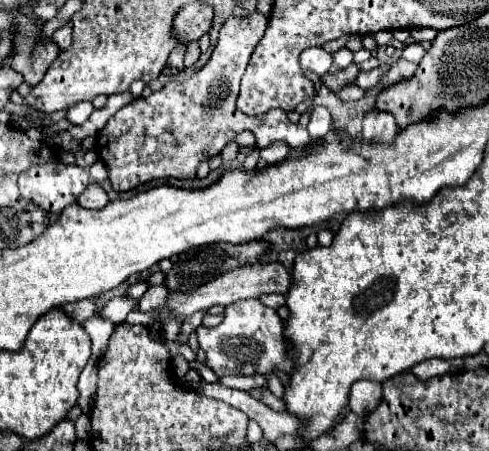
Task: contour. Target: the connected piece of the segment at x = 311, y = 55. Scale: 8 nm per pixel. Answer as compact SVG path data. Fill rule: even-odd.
M310 47L300 55L300 67L314 71L316 75L324 75L332 69L332 53L322 47Z

